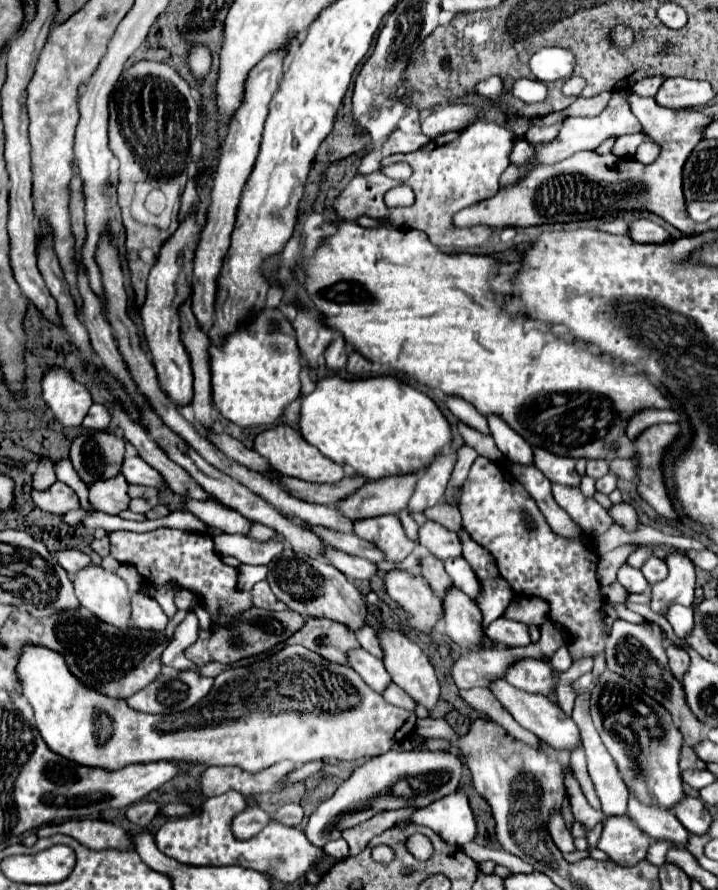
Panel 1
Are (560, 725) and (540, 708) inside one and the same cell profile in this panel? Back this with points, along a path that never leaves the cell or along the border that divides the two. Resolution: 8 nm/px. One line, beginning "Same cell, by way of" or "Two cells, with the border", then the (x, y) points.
Same cell, by way of (548, 721)

